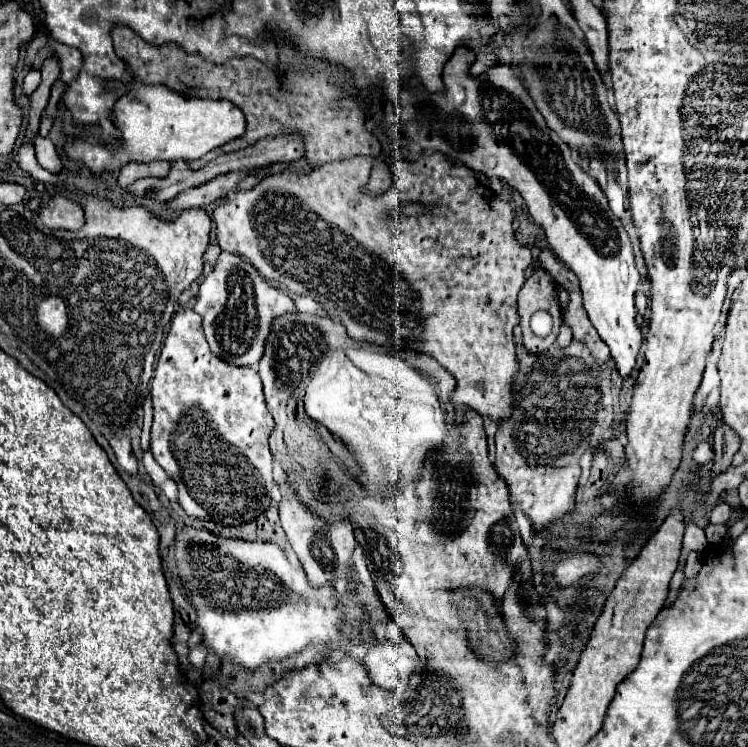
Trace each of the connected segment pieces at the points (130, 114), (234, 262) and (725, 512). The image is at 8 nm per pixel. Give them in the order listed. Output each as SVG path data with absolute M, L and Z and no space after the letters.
M128 82L126 84L126 92L122 96L118 96L114 108L112 108L112 120L116 130L120 132L120 138L112 144L100 146L100 144L88 144L81 139L73 139L64 144L64 154L78 162L84 164L92 174L94 180L102 180L104 172L116 172L122 170L122 166L126 166L128 162L136 160L136 162L150 162L150 160L198 160L202 158L206 152L210 152L212 148L218 148L238 136L244 134L246 122L244 116L240 114L240 108L232 106L228 100L200 100L200 98L184 98L176 92L172 92L168 86L162 84L138 84L138 82Z
M222 252L214 270L200 284L194 312L202 316L202 328L210 350L228 364L256 366L260 352L264 352L264 336L274 316L294 312L296 306L290 296L270 286L258 270L242 256Z
M725 502L717 504L711 512L711 524L724 524L726 523L732 513L732 508Z

